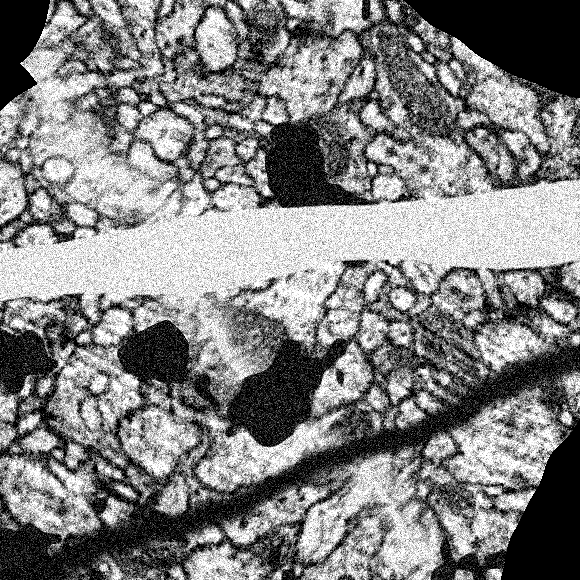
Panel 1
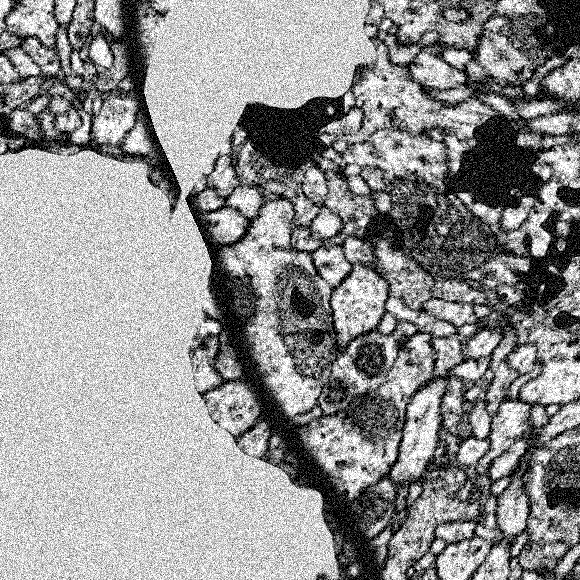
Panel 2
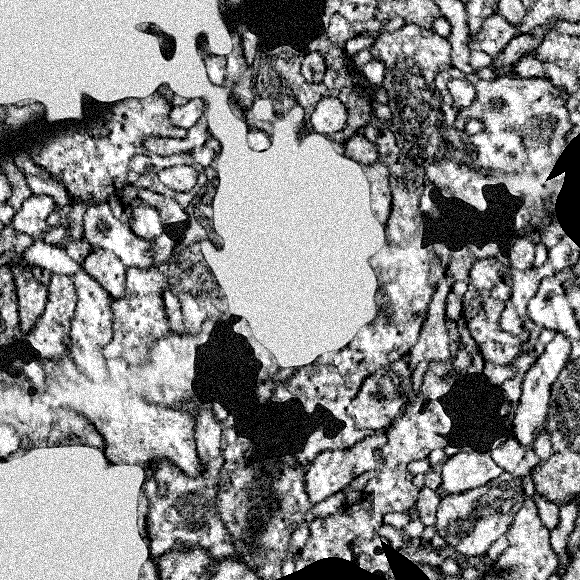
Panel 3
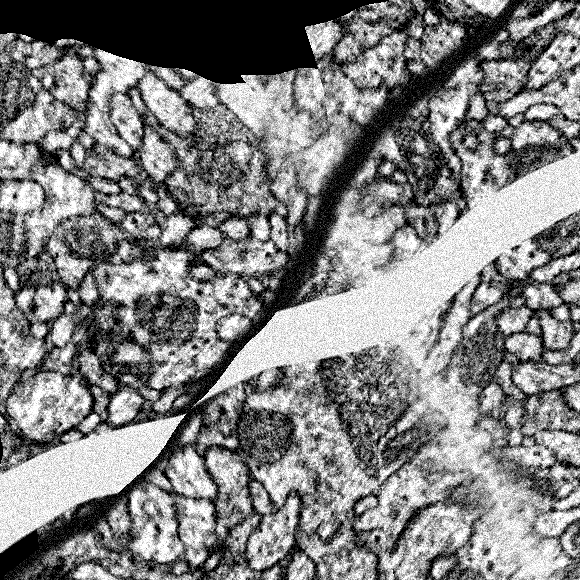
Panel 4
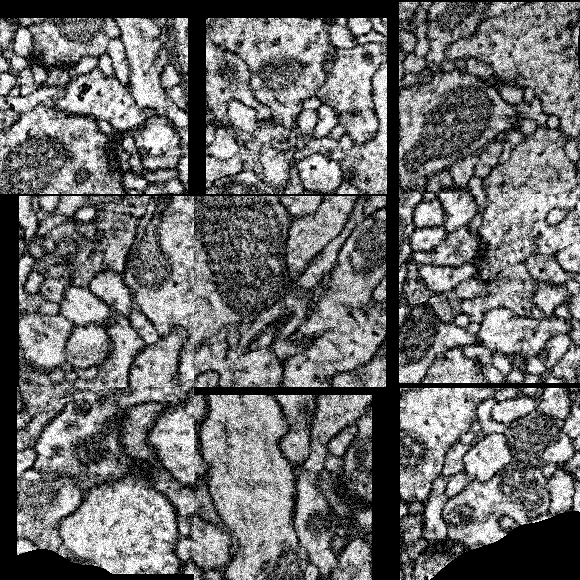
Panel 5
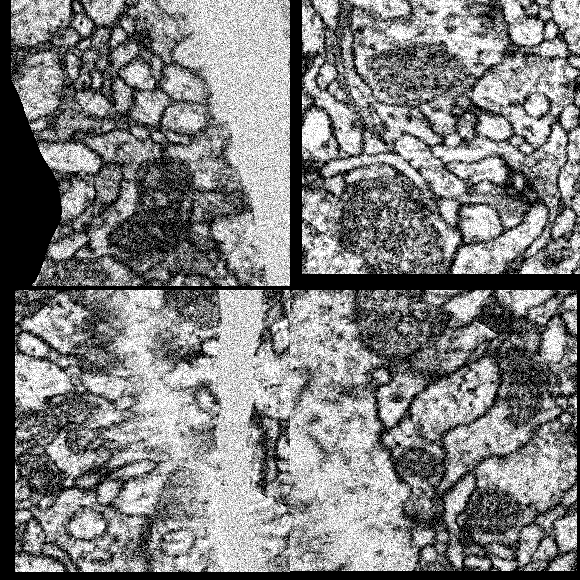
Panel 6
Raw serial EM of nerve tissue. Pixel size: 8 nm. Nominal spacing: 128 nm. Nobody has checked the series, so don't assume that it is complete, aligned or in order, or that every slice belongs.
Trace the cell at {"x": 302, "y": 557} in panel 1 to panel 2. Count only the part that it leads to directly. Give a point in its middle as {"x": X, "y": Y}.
{"x": 420, "y": 439}

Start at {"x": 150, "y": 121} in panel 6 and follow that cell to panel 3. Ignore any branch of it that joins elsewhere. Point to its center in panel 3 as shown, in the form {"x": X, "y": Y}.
{"x": 53, "y": 336}

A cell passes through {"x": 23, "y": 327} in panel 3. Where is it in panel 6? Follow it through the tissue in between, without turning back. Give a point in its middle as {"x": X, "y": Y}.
{"x": 95, "y": 104}

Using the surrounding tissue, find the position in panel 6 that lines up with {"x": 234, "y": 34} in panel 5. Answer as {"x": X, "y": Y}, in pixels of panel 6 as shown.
{"x": 368, "y": 35}

